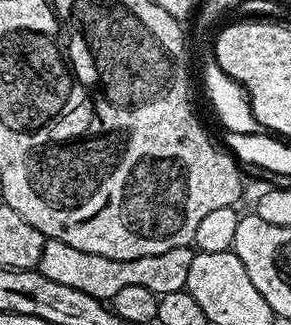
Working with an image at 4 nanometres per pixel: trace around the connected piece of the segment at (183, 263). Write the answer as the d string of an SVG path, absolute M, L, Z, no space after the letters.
M47 240L44 241L37 269L56 284L77 288L77 292L89 292L89 296L94 298L110 300L121 292L121 288L128 286L149 288L149 292L158 295L184 289L195 255L196 251L191 246L182 246L169 248L169 252L161 252L157 256L141 256L137 260L109 260L105 256L81 252L81 248L69 248L69 244Z

